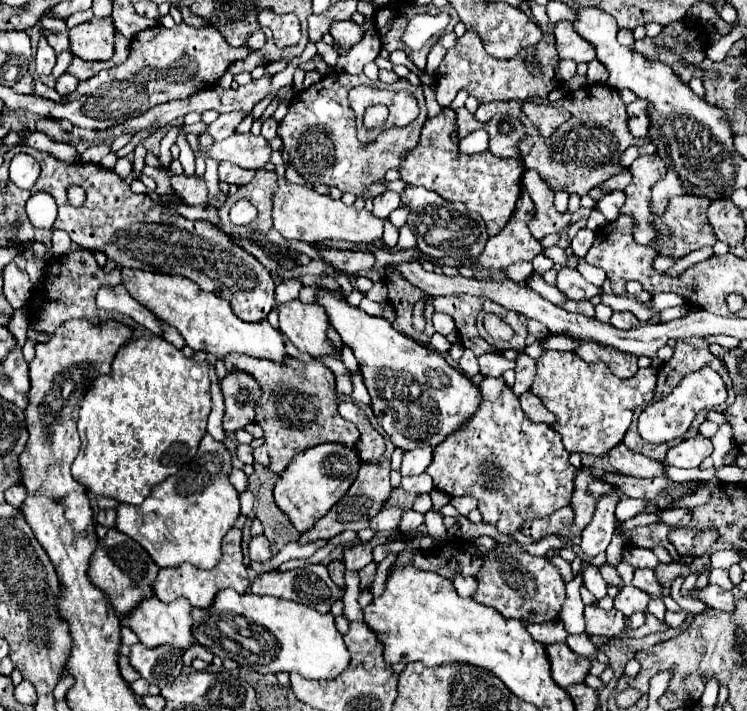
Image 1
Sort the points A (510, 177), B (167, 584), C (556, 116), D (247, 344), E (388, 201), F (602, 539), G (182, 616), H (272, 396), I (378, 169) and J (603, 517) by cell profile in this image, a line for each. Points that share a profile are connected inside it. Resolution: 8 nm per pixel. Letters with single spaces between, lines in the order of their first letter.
A
B
C
D
E
F J
G
H
I

